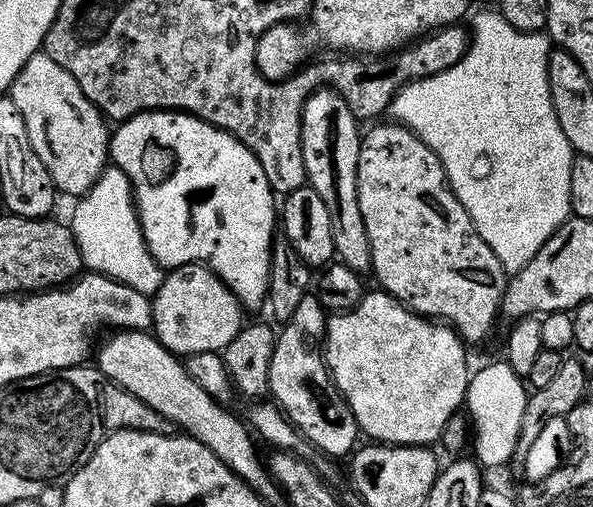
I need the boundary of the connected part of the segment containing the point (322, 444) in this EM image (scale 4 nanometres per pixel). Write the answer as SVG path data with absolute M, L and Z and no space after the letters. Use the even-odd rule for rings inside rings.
M316 293L305 294L303 300L299 300L291 320L284 322L277 334L275 352L271 352L267 394L306 443L310 442L315 449L333 458L341 458L344 454L349 456L354 453L359 431L355 416L347 400L337 390L333 377L329 375L329 365L325 363L323 343L326 325L327 311Z

